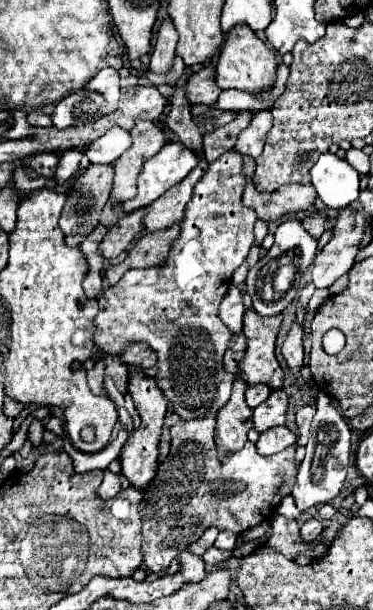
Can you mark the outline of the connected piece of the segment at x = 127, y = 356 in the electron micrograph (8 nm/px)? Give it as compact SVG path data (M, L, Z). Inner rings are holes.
M146 343L130 345L130 349L126 349L120 355L120 359L128 367L154 367L156 365L156 353Z

